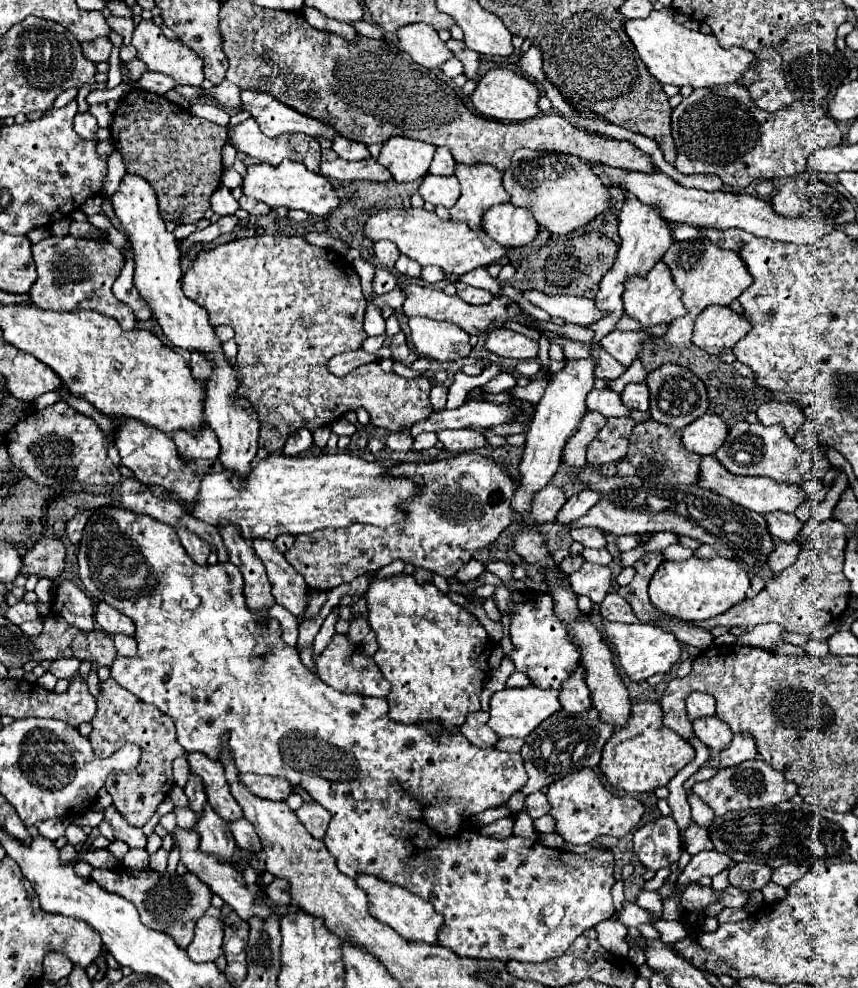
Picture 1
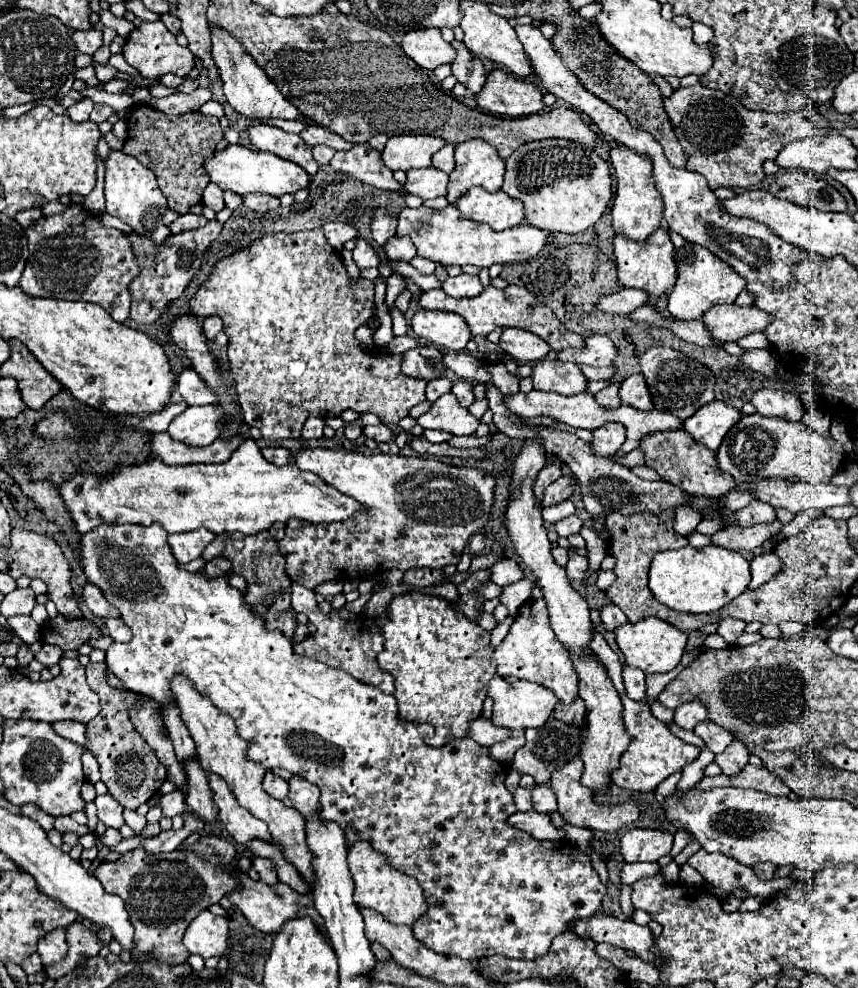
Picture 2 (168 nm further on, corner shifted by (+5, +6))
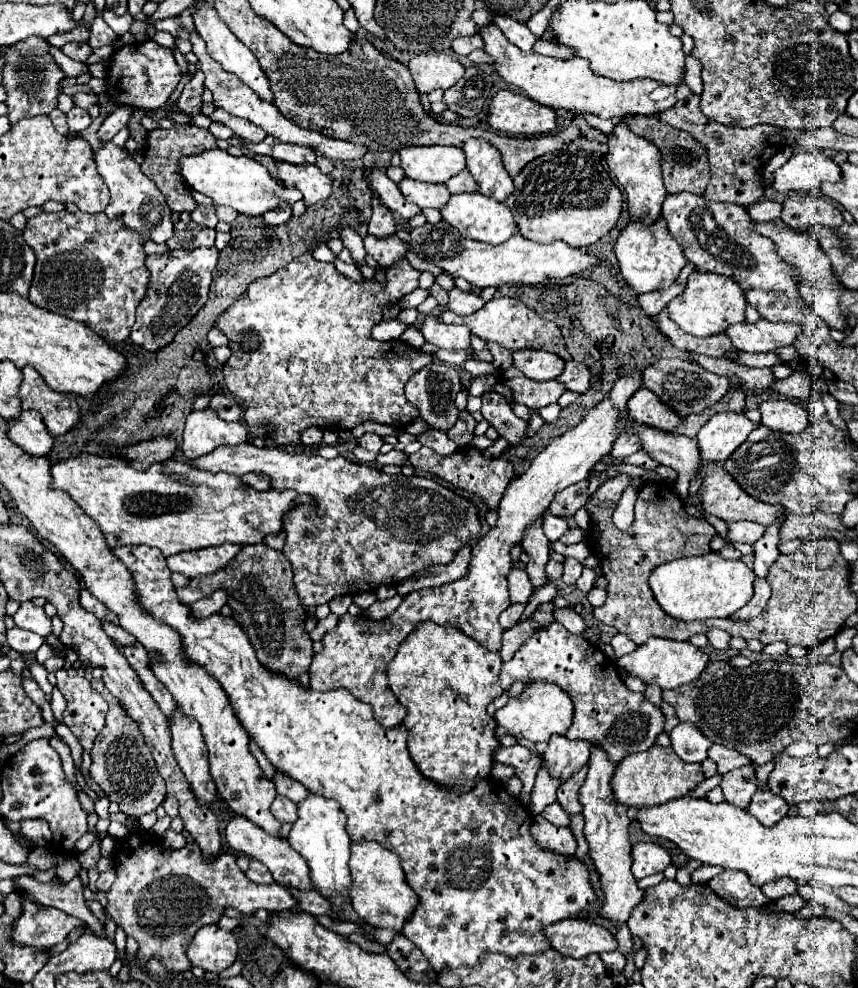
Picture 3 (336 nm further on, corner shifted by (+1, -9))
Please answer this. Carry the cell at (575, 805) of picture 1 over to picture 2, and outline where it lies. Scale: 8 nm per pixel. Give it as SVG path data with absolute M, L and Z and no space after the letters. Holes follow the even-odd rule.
M573 757L567 765L555 769L555 773L551 775L551 781L549 781L549 787L553 789L553 793L557 795L557 805L559 805L559 813L551 813L551 819L557 827L563 827L565 833L567 833L567 841L573 843L575 847L579 849L585 849L585 847L591 847L591 833L587 829L599 829L599 831L607 831L607 833L615 833L619 831L621 827L633 823L637 817L639 817L639 809L633 805L633 803L621 803L621 805L597 805L595 803L595 797L591 793L591 789L583 787L581 785L581 773L583 773L583 763L579 757ZM565 821L567 823L565 823ZM571 823L571 825L569 825ZM577 825L577 827L573 827ZM581 827L587 827L587 829L581 829Z

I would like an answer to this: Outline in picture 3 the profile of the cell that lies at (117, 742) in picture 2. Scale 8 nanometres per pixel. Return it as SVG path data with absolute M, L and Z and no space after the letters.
M91 680L91 686L107 700L109 712L107 712L107 724L103 732L99 732L93 750L91 750L91 776L103 790L103 794L119 804L119 810L131 818L139 818L143 814L153 812L163 800L165 800L165 782L157 772L155 760L143 742L143 736L137 728L137 724L123 712L119 702L107 692L103 686L103 680Z

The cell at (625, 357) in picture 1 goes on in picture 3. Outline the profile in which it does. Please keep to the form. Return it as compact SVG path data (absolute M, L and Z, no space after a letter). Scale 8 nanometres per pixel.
M571 360L565 364L565 370L557 376L557 380L567 384L567 390L583 394L591 386L591 370L583 362Z

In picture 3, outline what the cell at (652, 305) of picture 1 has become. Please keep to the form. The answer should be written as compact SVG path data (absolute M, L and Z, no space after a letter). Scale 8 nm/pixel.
M659 218L653 226L643 226L639 222L627 224L627 228L623 228L623 232L617 238L615 256L619 260L621 276L637 294L669 288L677 280L683 266L687 264L687 258L683 256L683 250L677 246L675 238L667 234L663 218Z

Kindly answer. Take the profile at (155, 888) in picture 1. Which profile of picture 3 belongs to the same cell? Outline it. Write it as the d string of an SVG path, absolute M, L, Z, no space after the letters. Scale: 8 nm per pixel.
M139 830L117 844L117 880L107 892L107 912L117 926L139 944L137 962L141 968L155 958L171 972L191 970L187 958L189 942L199 928L217 924L225 908L235 908L239 914L253 914L259 908L269 912L295 908L295 898L283 886L253 884L239 870L235 860L237 856L229 852L219 852L211 860L203 858L195 842L181 850L165 848L161 842L155 842L155 836L147 830Z

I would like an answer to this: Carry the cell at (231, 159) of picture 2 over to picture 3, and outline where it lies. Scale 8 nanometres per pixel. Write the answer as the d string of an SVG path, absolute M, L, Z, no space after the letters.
M219 148L207 150L197 156L187 156L181 162L181 174L193 190L209 196L215 206L229 206L247 216L261 216L267 210L275 210L281 204L293 204L303 198L295 186L285 186L283 182L273 178L269 170L255 158L235 158Z

